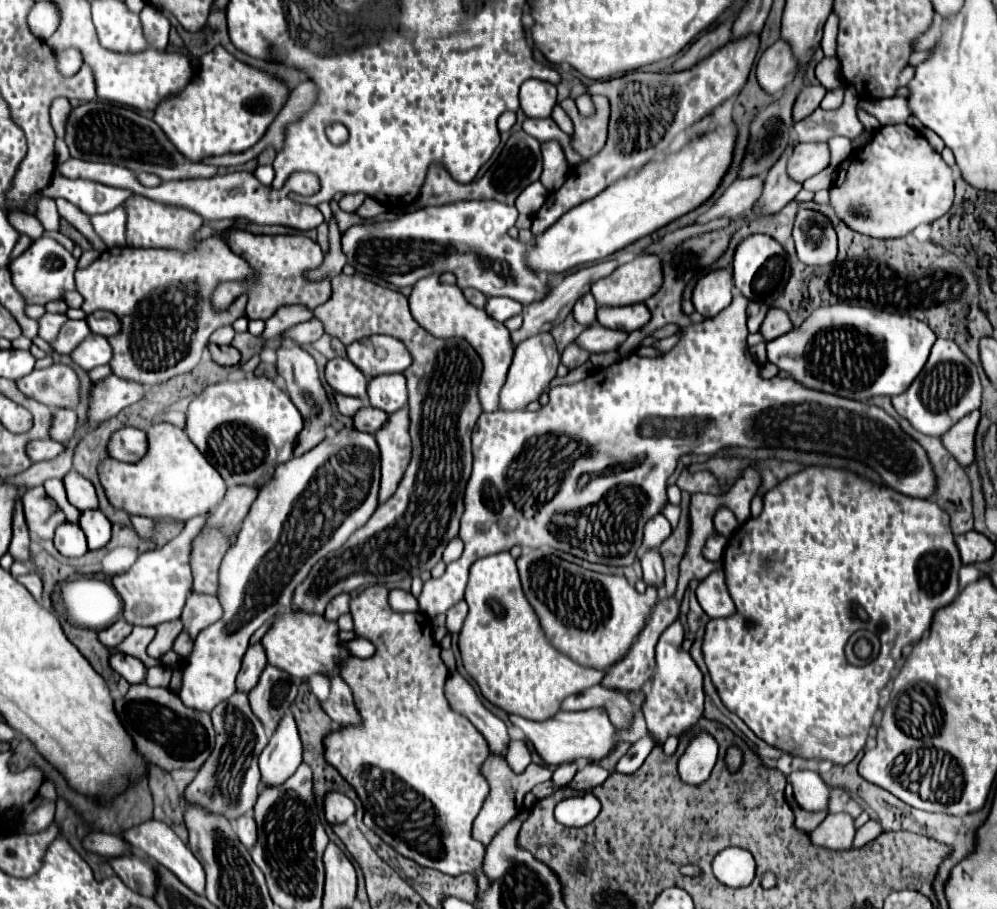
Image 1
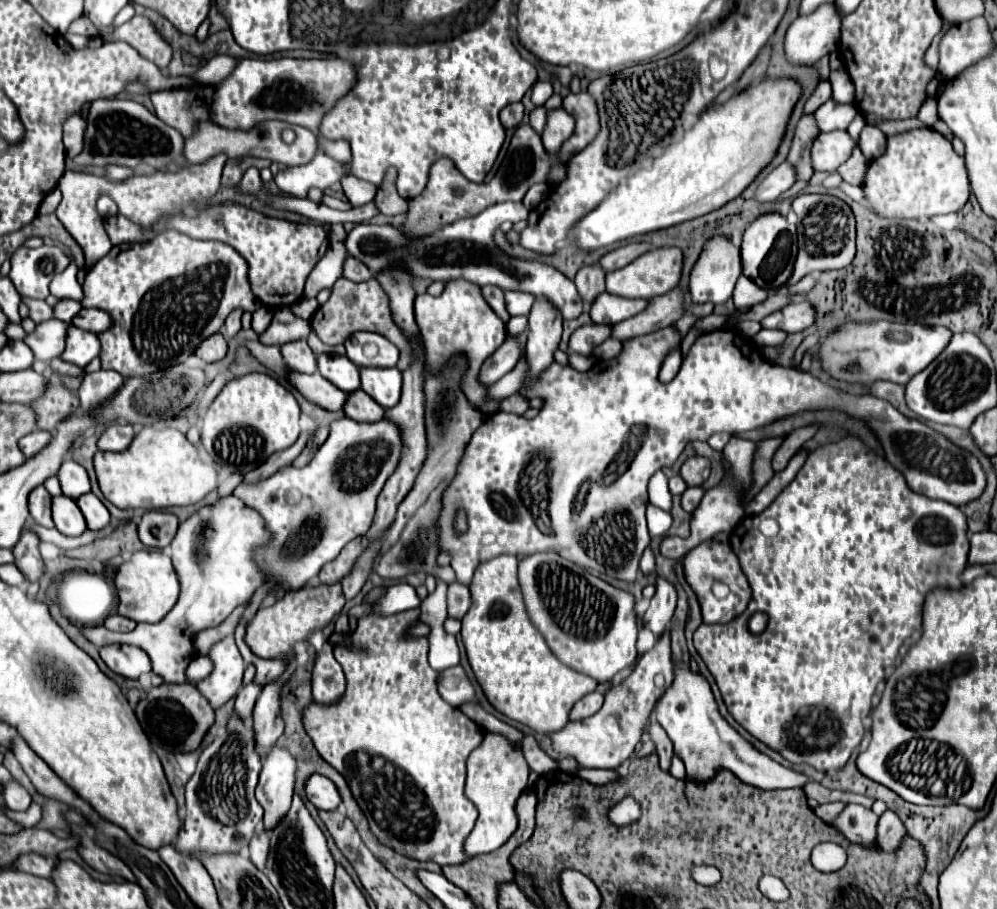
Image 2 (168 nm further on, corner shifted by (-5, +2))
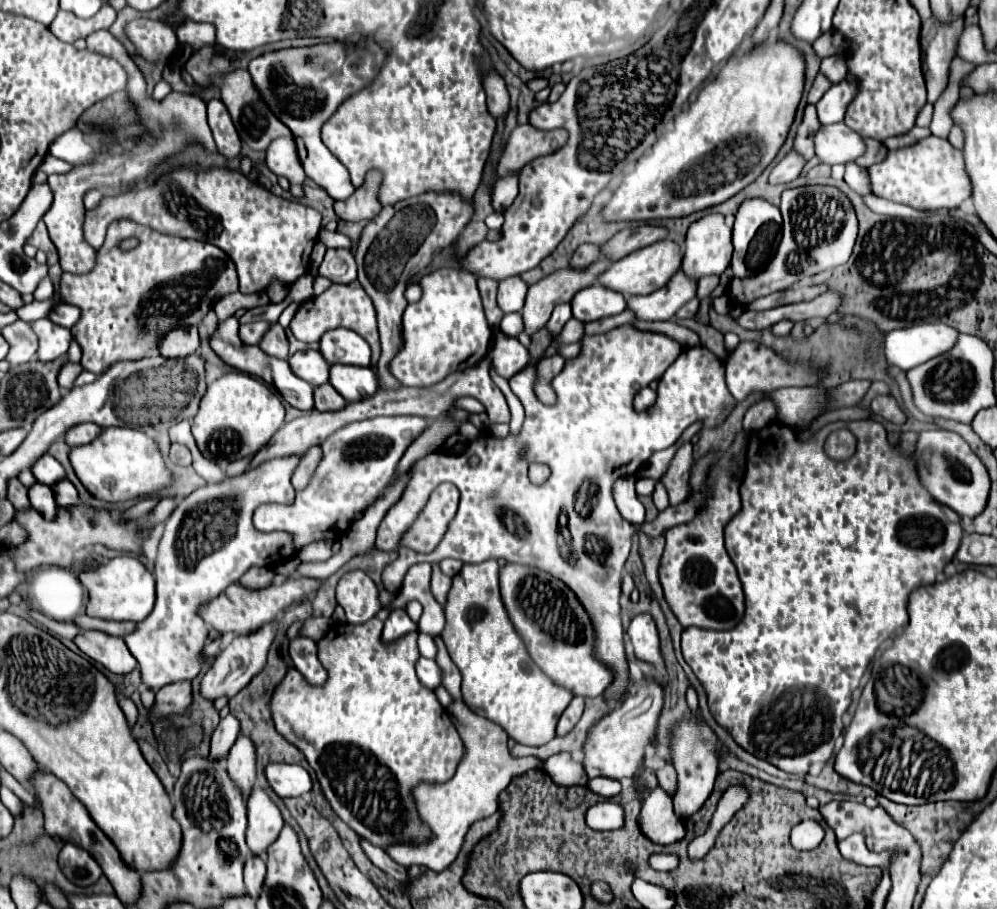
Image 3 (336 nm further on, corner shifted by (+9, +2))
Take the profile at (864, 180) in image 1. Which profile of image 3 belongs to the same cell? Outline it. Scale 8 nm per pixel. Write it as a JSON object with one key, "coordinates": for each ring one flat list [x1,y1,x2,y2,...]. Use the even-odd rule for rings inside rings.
{"coordinates":[[929,136,915,146,889,150,885,162,869,168,873,192,887,200,907,204,915,210,925,208,959,208,959,204,971,198,971,180,965,170,963,152,953,148,949,140]]}

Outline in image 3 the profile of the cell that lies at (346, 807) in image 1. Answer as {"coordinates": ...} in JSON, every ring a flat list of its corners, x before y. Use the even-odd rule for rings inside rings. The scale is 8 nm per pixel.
{"coordinates":[[267,764,265,778,281,798,295,798,311,790,311,778,305,768,295,764]]}

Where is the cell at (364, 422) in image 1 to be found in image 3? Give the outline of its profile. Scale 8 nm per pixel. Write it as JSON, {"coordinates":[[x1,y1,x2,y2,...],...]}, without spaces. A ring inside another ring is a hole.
{"coordinates":[[321,384,315,388,313,392,315,398,315,408,319,412,329,412,329,410,341,410,347,402,341,398,341,394,337,394,337,390,333,390,333,386,329,384]]}

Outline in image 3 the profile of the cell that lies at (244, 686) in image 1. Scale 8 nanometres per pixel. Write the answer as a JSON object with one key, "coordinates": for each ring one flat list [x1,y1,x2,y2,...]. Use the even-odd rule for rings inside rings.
{"coordinates":[[229,714,227,718,223,718,217,726,217,730,211,736,211,748,209,748,209,758,211,760,223,760,231,746,235,744,239,736,239,722,237,718,233,718,233,714]]}

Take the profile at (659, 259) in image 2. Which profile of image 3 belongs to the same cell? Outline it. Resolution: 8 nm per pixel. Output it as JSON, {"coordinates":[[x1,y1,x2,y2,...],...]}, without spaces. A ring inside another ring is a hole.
{"coordinates":[[661,240,655,242,647,248,641,248,633,254,627,254,625,258,613,262,607,272,603,272,599,276,599,284,611,288,611,290,619,290,621,294,629,294,629,296,639,296,639,294,649,294,659,290,661,286,665,286,669,282,669,278,681,268,681,250,673,240]]}

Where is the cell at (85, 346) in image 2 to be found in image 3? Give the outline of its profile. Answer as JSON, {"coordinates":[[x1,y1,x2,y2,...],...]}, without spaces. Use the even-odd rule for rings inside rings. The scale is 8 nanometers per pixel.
{"coordinates":[[47,318,29,322,29,324,31,324,31,330,37,334,37,340,39,340,37,358,41,362,51,362,51,360,55,360,67,352,69,342,73,338,67,328,57,326,57,324,49,322]]}

